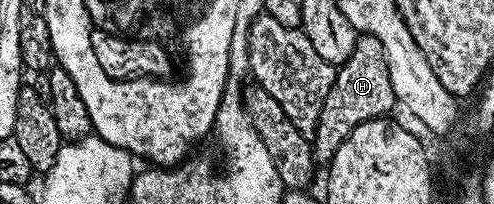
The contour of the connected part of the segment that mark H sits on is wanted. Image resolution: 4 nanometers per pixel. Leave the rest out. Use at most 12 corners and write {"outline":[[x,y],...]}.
{"outline":[[357,34],[354,53],[326,93],[317,164],[371,119],[397,106],[378,37]]}

